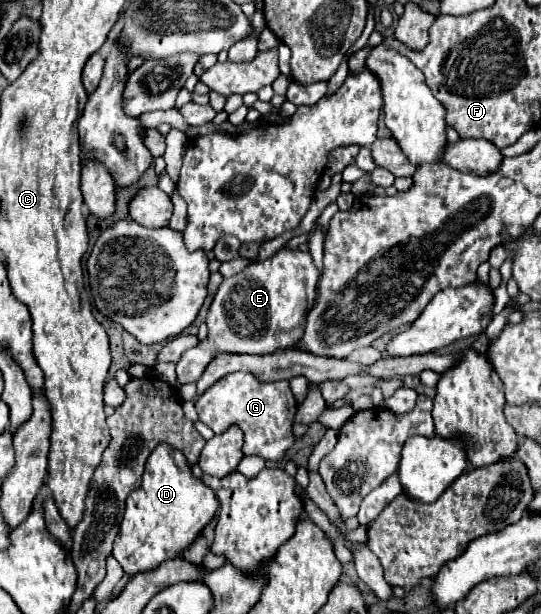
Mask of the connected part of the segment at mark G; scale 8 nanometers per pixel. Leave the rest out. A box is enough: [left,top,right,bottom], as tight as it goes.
[196,373,298,461]

